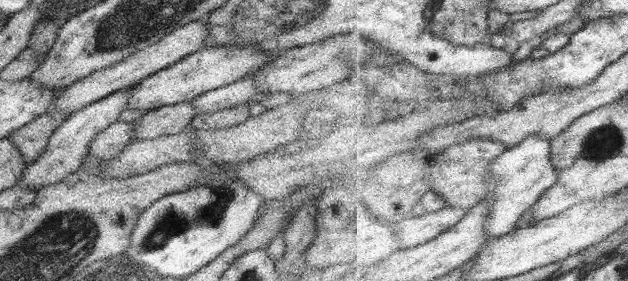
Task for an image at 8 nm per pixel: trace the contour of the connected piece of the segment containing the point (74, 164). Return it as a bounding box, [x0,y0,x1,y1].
[16,84,137,190]

